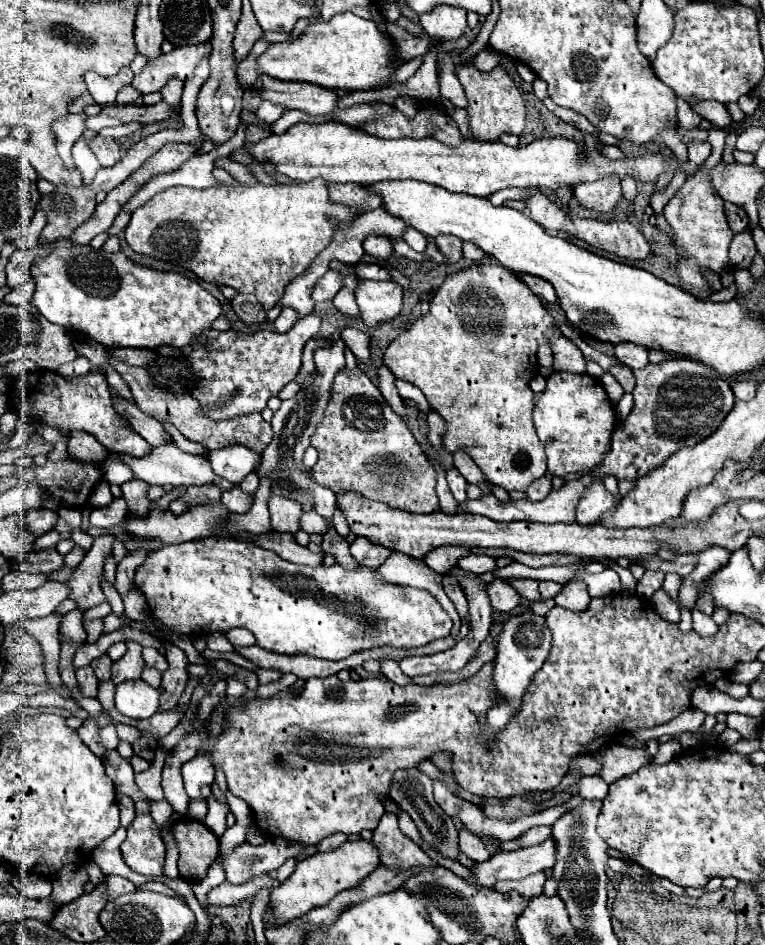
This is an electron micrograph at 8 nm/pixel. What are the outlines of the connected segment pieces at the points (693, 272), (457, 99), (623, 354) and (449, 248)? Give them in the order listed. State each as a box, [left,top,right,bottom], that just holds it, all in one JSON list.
[[664,128,734,288],[436,52,466,108],[616,344,648,368],[436,236,462,264]]

